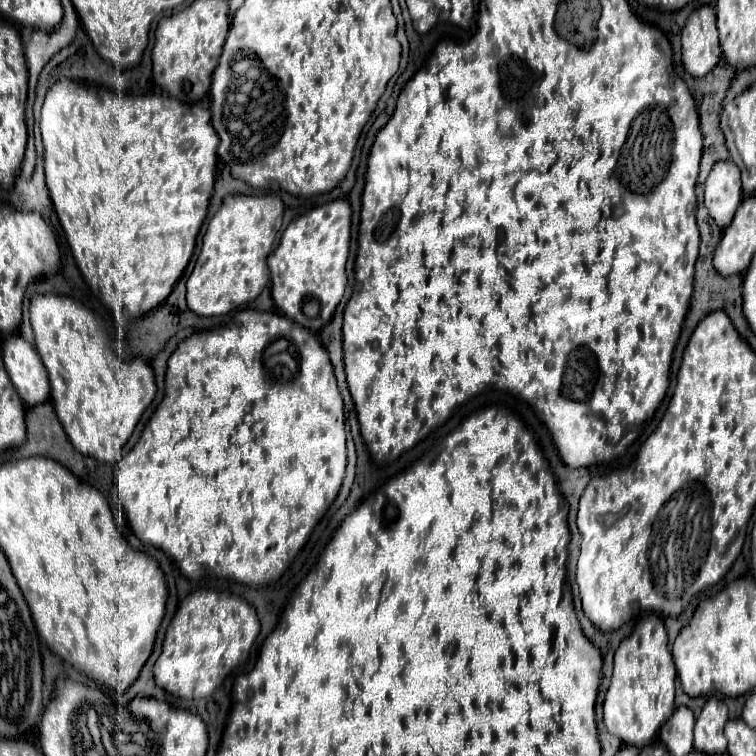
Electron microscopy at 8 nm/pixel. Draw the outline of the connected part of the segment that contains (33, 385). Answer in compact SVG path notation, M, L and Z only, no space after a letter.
M11 335L3 341L3 361L19 397L27 407L47 401L47 371L39 353L21 335Z

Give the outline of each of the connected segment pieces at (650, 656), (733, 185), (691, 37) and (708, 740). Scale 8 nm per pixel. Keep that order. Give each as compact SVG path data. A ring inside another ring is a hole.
M643 615L633 633L621 641L615 651L613 677L605 695L605 725L625 745L645 747L659 735L659 727L675 711L677 671L669 651L667 631L659 615Z
M719 161L713 165L705 181L705 207L713 221L725 229L731 225L739 203L743 201L739 167L731 161Z
M709 5L695 9L681 31L683 67L693 77L707 75L721 59L721 45L715 27L715 11Z
M711 697L695 723L695 751L705 755L725 753L727 739L723 735L723 727L727 721L727 705L719 697Z

